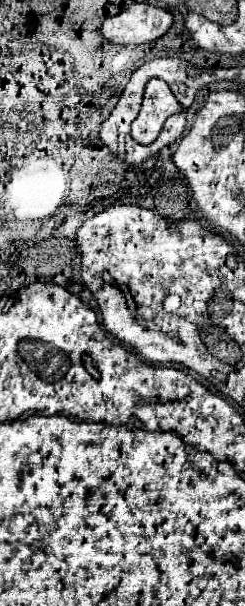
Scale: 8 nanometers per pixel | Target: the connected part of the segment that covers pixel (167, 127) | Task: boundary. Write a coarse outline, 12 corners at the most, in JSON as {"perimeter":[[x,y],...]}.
{"perimeter":[[185,115],[169,117],[157,143],[173,143],[185,130]]}

